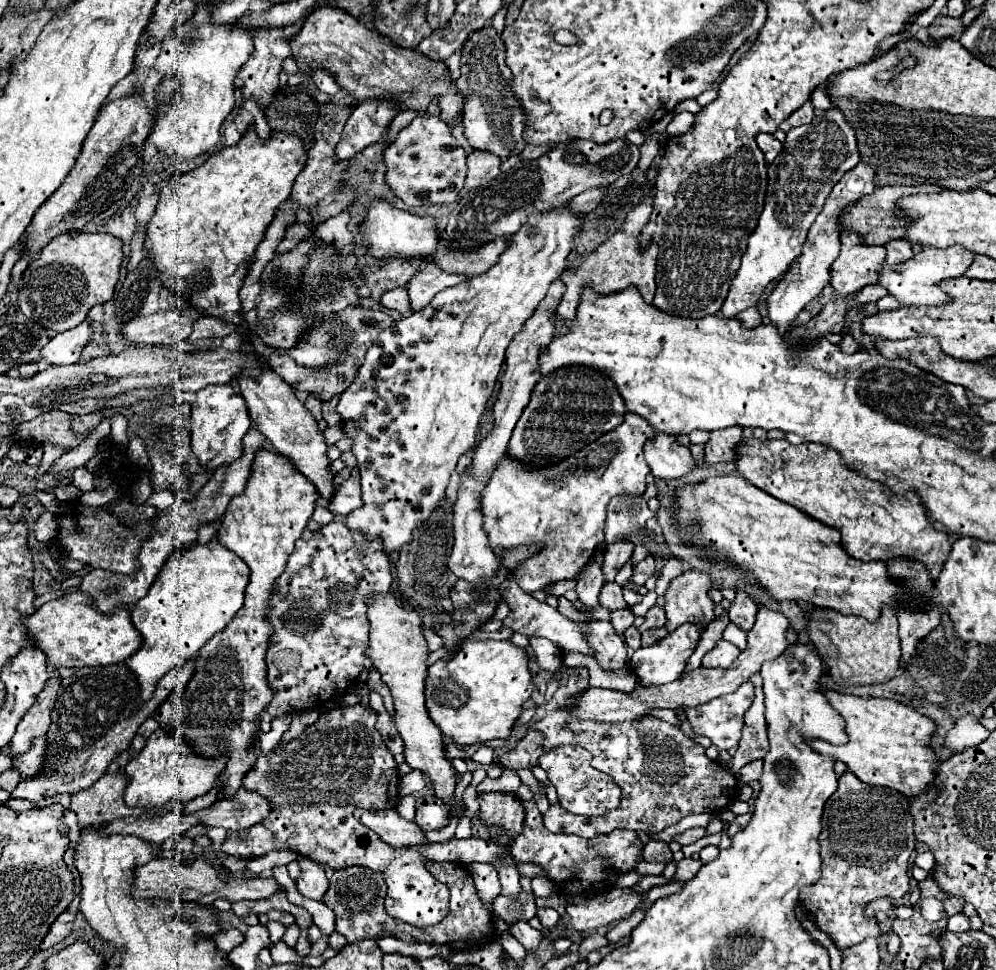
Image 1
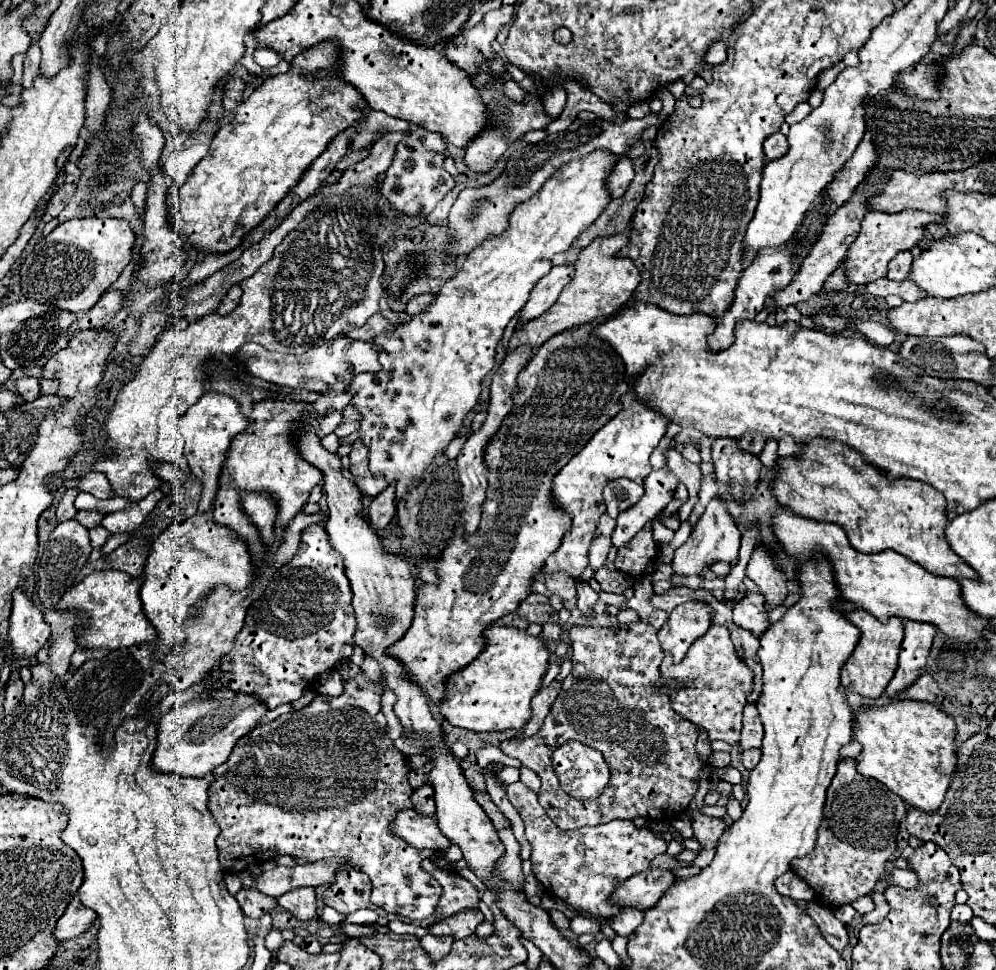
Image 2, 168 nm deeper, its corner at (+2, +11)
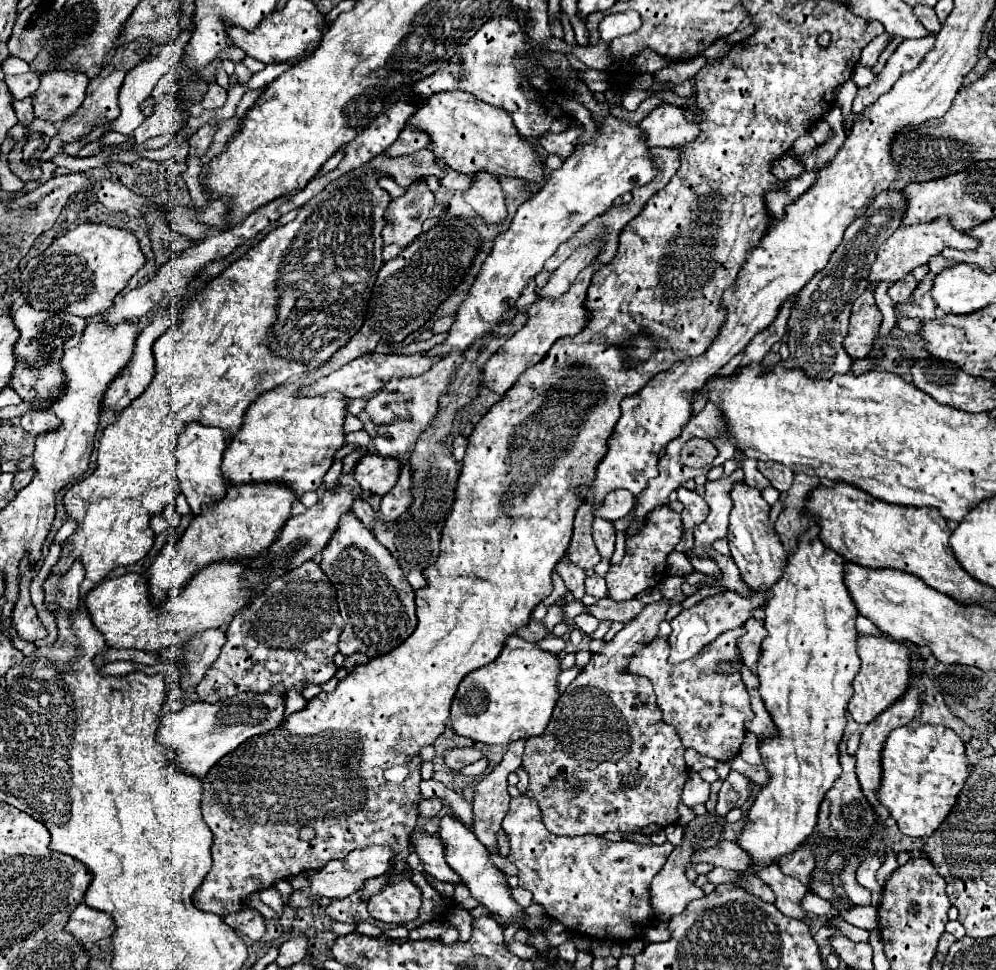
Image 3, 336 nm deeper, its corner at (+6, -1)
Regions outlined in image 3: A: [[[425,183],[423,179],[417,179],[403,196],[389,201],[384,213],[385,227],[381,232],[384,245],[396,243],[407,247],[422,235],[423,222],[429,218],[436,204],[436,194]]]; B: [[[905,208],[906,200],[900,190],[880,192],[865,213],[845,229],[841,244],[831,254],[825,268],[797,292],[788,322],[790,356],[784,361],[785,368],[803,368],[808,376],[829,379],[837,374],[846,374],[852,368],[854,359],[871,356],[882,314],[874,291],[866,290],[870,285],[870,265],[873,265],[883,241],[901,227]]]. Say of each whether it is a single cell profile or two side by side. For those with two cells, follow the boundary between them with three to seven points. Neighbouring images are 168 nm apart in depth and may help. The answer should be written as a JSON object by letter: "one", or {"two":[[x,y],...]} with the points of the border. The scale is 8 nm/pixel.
{"A":"one","B":{"two":[[865,291],[852,302],[847,332],[843,341],[845,351],[853,359]]}}

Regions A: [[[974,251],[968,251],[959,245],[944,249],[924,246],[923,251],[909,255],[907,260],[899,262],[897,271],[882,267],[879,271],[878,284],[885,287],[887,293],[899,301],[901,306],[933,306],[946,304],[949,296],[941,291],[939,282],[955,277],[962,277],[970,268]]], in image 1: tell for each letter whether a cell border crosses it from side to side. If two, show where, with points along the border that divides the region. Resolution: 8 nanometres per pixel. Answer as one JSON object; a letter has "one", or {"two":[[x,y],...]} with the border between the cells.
{"A":"one"}

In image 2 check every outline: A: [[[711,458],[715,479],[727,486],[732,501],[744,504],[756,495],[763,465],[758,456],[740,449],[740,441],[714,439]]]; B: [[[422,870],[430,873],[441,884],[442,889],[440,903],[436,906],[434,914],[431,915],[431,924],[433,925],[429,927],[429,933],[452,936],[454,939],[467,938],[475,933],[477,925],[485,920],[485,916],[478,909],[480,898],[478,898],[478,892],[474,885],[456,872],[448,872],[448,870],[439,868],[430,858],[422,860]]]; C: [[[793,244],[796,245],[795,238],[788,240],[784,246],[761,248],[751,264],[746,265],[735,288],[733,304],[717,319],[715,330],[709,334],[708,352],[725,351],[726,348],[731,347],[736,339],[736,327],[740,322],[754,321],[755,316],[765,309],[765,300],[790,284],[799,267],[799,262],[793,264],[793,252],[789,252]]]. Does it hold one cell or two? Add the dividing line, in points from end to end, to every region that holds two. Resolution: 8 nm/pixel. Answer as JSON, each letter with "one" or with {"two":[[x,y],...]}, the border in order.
{"A":"one","B":{"two":[[477,909],[462,909],[433,924]]},"C":"one"}

